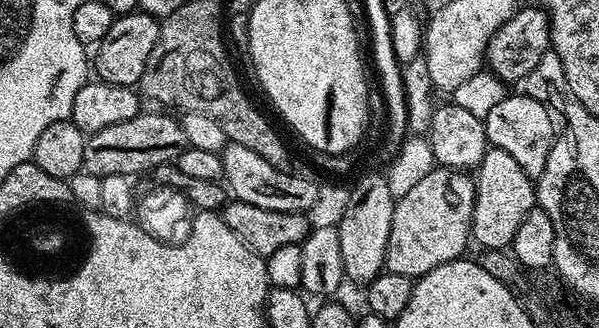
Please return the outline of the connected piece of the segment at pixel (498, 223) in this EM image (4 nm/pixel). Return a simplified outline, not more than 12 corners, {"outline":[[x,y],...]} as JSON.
{"outline":[[504,150],[475,168],[472,239],[508,249],[537,204]]}

